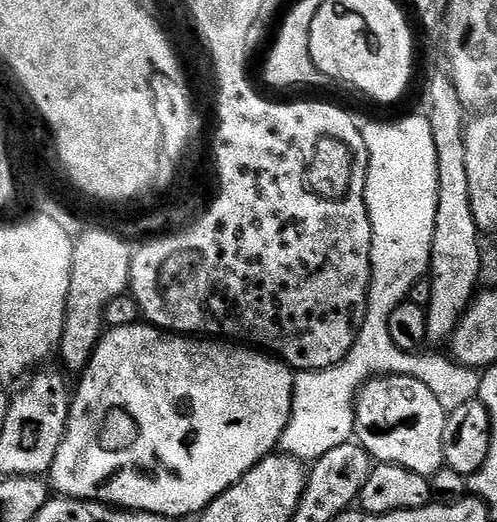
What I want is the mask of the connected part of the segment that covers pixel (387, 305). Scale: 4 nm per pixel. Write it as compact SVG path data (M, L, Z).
M426 115L407 116L404 120L399 120L396 124L378 124L375 120L362 121L359 124L361 130L361 138L365 138L365 146L367 147L367 185L365 186L365 202L367 203L367 213L369 214L369 222L371 223L371 289L367 295L367 317L363 319L361 330L357 334L355 344L349 350L349 354L341 363L333 365L332 368L322 368L319 372L299 372L295 377L295 397L293 398L293 406L291 407L291 420L287 424L287 428L283 431L283 439L281 448L286 455L296 456L304 462L314 462L319 460L325 454L329 454L329 450L334 450L335 447L348 443L355 436L355 398L360 388L367 383L368 380L376 376L412 376L421 382L425 382L425 386L429 386L429 390L433 390L433 395L437 398L437 402L441 402L441 406L446 412L458 410L461 406L465 406L465 402L473 402L479 395L480 373L476 369L469 368L464 364L458 364L455 360L444 358L444 360L430 360L424 354L412 354L410 352L396 352L393 346L393 338L389 338L389 314L393 314L393 310L397 310L397 306L404 303L408 299L410 290L418 280L428 275L431 266L431 247L433 246L433 226L437 222L437 146L433 146L433 131L430 129L430 122Z

